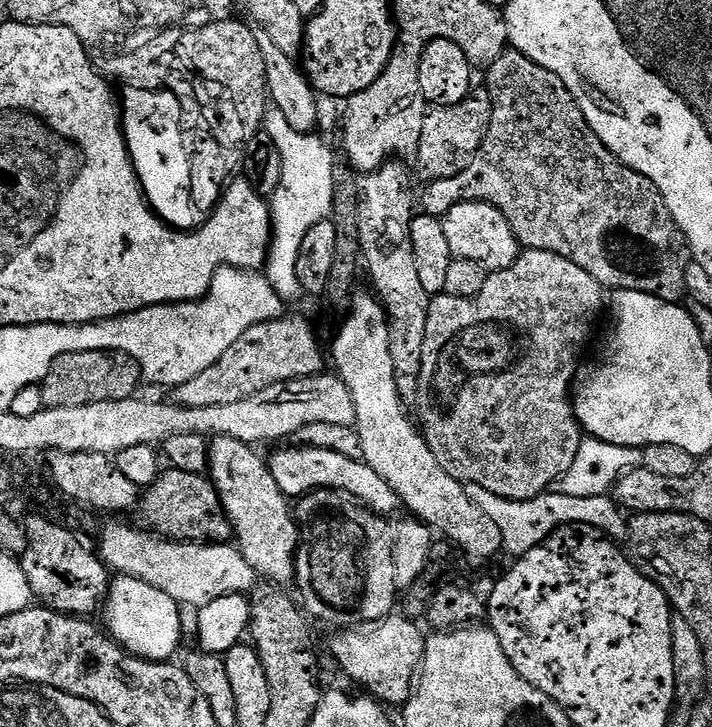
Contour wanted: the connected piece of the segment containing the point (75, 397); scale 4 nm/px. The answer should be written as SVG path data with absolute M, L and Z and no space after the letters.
M107 352L86 354L62 354L52 363L48 377L42 382L40 393L44 408L65 408L66 406L90 406L94 402L122 402L137 395L138 369L131 360L117 358Z

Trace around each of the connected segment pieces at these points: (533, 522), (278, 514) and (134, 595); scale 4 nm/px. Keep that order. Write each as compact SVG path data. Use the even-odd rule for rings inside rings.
M469 487L467 493L478 506L478 510L482 510L482 514L486 514L486 518L490 518L490 522L500 531L503 551L509 552L512 558L535 552L541 540L551 536L557 528L583 526L585 529L595 530L600 534L623 533L626 528L626 520L621 509L617 508L615 500L608 494L590 498L574 498L558 490L549 490L529 500L507 500L481 488Z
M215 437L208 445L206 472L216 488L235 547L240 549L242 558L261 581L273 580L276 586L291 585L296 574L298 524L288 517L289 501L278 490L267 463L263 459L260 461L256 452L259 451L234 438Z
M117 575L109 583L102 600L104 624L107 635L115 640L124 651L142 660L168 662L180 648L181 605L170 594L142 582L138 578Z

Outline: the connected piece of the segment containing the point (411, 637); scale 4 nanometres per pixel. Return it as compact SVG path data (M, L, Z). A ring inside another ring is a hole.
M393 614L369 627L367 630L340 630L335 633L332 640L332 656L336 664L356 684L365 688L369 697L375 698L381 705L407 704L408 697L414 691L414 681L422 667L424 658L424 646L426 643L425 633L416 629L417 625L403 615Z

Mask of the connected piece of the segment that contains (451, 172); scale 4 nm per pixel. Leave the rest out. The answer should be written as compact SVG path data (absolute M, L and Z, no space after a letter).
M487 91L478 92L468 95L457 104L433 107L432 113L421 119L420 141L416 147L414 159L420 163L420 168L428 175L429 181L445 180L466 170L466 166L483 144L484 135L492 117L492 103Z

